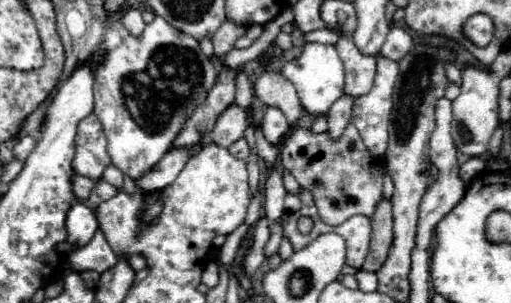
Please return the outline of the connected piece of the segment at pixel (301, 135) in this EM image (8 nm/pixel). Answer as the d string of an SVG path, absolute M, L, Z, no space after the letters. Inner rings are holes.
M349 125L341 139L333 141L327 133L313 135L309 129L295 127L281 141L281 163L297 183L309 191L319 209L319 217L327 225L341 225L351 215L371 217L383 191L383 163L373 159L363 145L359 133L355 141L355 127ZM373 161L373 175L371 175Z

